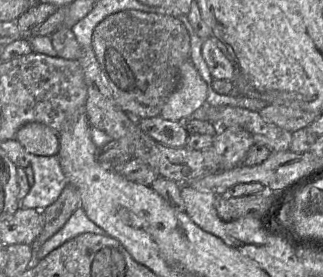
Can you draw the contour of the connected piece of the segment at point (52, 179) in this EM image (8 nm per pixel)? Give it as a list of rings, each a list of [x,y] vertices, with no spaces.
[[[30,154],[30,165],[34,171],[34,185],[21,201],[20,207],[44,210],[60,196],[67,179],[57,155],[39,156]]]

